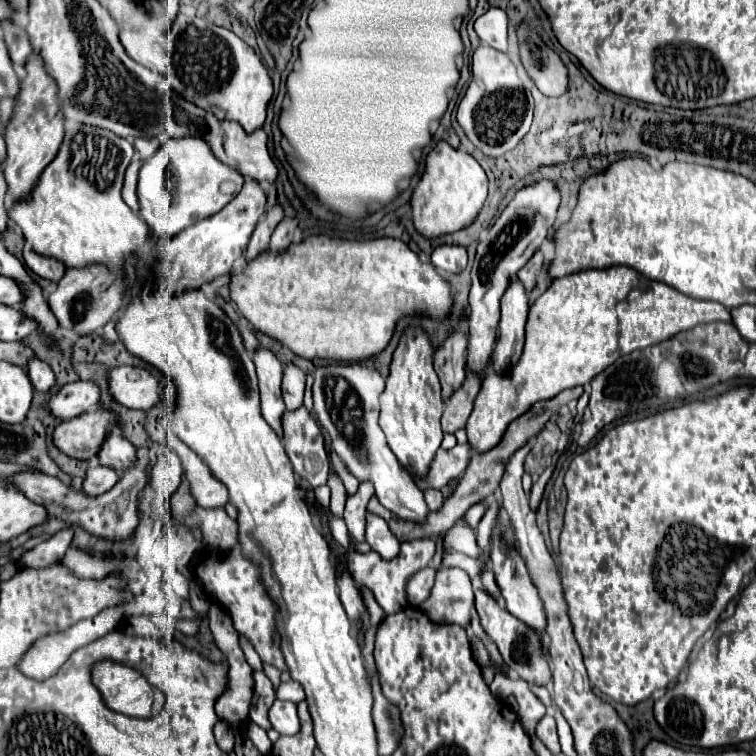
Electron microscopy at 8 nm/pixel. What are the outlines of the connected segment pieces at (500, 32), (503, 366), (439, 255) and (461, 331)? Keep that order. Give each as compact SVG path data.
M490 8L486 14L482 14L476 24L474 30L478 32L480 40L486 42L488 46L506 52L508 50L508 16L502 8Z
M516 278L508 284L500 300L500 324L498 340L494 346L494 370L506 372L514 366L522 354L524 346L524 326L528 316L528 294L522 282Z
M442 244L432 252L432 266L446 274L458 274L468 262L466 248L454 244Z
M464 312L464 320L454 330L450 338L446 338L436 354L434 354L434 370L438 372L442 384L442 396L450 396L464 382L464 366L466 366L466 346L468 346L468 330L466 330L468 312Z

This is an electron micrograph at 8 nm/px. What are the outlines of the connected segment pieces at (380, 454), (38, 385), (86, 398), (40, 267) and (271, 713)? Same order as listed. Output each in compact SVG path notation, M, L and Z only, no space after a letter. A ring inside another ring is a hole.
M328 364L318 366L314 372L312 398L318 420L332 436L332 446L348 470L360 480L370 480L382 506L400 518L424 522L428 506L422 490L412 482L406 472L400 472L394 452L386 444L386 436L378 424L380 394L384 392L384 378L376 368L364 364Z
M38 358L28 360L28 378L32 382L32 386L40 392L48 392L54 386L54 372L50 370L50 366Z
M78 380L58 388L48 398L46 410L58 420L68 420L68 418L76 418L82 412L94 410L98 406L98 398L100 398L100 390L94 382Z
M28 244L24 246L24 264L40 278L46 278L52 282L58 282L66 272L66 266L62 262L58 262L54 258L44 258L44 256L32 252L32 248L28 248Z
M276 700L272 704L272 708L268 710L268 720L270 720L272 728L276 732L280 732L282 736L292 736L292 734L296 734L300 730L296 704L292 704L292 702Z

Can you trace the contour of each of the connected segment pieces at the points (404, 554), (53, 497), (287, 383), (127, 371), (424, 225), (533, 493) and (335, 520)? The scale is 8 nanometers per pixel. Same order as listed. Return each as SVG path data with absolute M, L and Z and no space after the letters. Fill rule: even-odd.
M422 538L422 544L408 544L408 546L400 548L398 558L394 558L390 562L382 560L376 552L366 552L366 554L350 552L348 554L348 570L350 570L350 574L358 586L366 586L372 590L374 598L378 600L378 604L384 608L386 614L396 614L406 606L406 582L408 582L408 578L414 572L418 572L420 568L430 564L434 550L436 550L436 542L430 538Z
M138 448L136 464L132 464L132 468L126 468L120 482L112 490L100 496L88 496L84 490L74 490L72 486L64 486L62 480L40 474L40 472L16 474L10 480L18 486L20 492L24 492L24 496L44 506L50 516L64 520L72 526L80 526L98 538L116 542L116 540L130 540L138 528L140 520L138 520L138 510L136 510L136 496L148 484L148 466L150 466L148 448Z
M284 364L284 382L282 382L282 398L286 404L286 410L296 410L302 406L304 398L304 386L306 376L296 364Z
M116 366L108 370L108 392L126 408L148 410L160 400L160 382L144 368Z
M440 140L426 156L424 174L410 198L416 230L428 238L462 230L478 216L486 200L486 192L488 178L476 158L460 148L452 148L446 140Z
M538 478L538 480L532 484L532 490L530 490L530 506L532 506L532 510L538 508L540 498L542 498L542 494L544 494L544 486L546 486L548 480L550 480L550 478Z
M328 510L328 514L332 516L332 534L334 534L334 538L344 546L344 548L348 548L348 552L350 552L350 542L348 542L348 530L346 530L346 524L344 524L344 518L338 518L338 516L334 516L330 510Z

